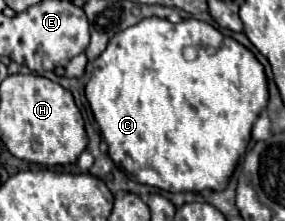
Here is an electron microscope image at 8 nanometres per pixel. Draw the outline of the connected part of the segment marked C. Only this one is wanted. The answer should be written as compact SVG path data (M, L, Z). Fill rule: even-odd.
M151 17L151 19L141 19L137 25L127 27L119 33L115 33L109 43L107 49L97 57L95 61L95 69L93 75L89 79L89 83L85 85L85 95L87 101L91 105L93 117L101 129L101 137L107 143L107 151L109 157L113 159L113 163L117 167L121 167L127 175L131 175L135 181L151 185L151 187L159 187L163 191L171 191L171 193L179 193L179 191L193 191L199 193L203 189L213 189L213 191L223 191L229 183L229 177L233 175L237 164L246 153L249 141L251 141L251 127L255 123L255 119L259 117L259 113L267 107L267 99L269 99L269 85L267 85L267 75L263 65L257 61L257 57L243 47L241 43L237 43L233 37L223 35L219 29L215 29L213 25L205 23L197 19L185 19L177 25L173 25L169 19L161 19L161 17ZM193 45L197 49L197 57L195 59L187 59L183 55L185 47Z

